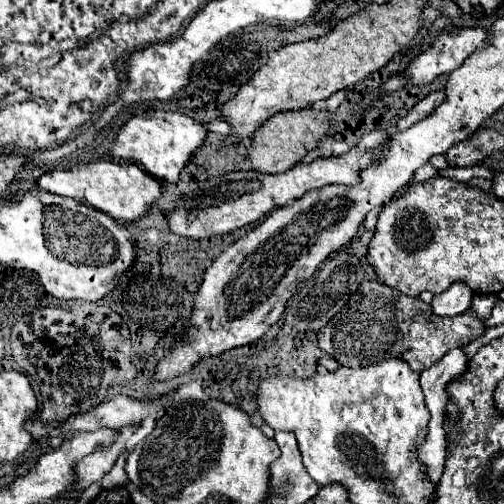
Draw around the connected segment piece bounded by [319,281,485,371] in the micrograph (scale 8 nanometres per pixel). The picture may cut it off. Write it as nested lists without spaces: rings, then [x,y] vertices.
[[[363,281],[359,291],[349,299],[349,305],[345,305],[343,311],[321,329],[319,347],[341,365],[349,367],[371,365],[387,357],[401,357],[413,371],[425,371],[449,349],[467,345],[483,333],[485,325],[469,313],[437,317],[433,315],[431,305],[423,303],[419,297],[407,297],[383,283]]]

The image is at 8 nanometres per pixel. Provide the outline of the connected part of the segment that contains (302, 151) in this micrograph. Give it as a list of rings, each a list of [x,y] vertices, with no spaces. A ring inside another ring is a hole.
[[[311,107],[307,109],[297,109],[297,111],[281,111],[275,117],[269,119],[263,127],[255,131],[255,141],[247,149],[249,159],[253,163],[253,169],[261,173],[283,173],[303,161],[303,157],[317,149],[319,141],[329,135],[329,111],[315,111]]]

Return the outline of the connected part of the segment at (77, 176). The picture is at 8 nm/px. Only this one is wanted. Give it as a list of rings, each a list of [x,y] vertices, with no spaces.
[[[97,161],[81,167],[73,167],[69,171],[51,171],[37,179],[37,185],[43,187],[49,193],[71,197],[79,203],[85,203],[93,209],[99,209],[107,215],[111,215],[117,221],[135,221],[149,211],[149,207],[161,197],[163,189],[153,175],[147,175],[143,169],[135,165],[119,165],[113,161]]]

